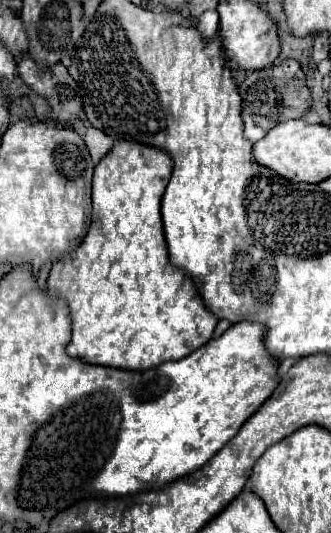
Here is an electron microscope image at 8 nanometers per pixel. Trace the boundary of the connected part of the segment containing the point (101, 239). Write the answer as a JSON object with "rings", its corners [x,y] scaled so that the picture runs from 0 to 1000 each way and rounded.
{"rings":[[[344,266],[344,278],[284,315],[278,338],[278,420],[254,454],[224,477],[163,492],[139,548],[187,559],[211,582],[218,634],[199,649],[211,672],[363,694],[453,694],[508,675],[544,675],[616,649],[653,615],[653,597],[622,585],[586,527],[514,499],[483,409],[483,375],[520,326],[520,300],[502,285],[405,270]]]}

